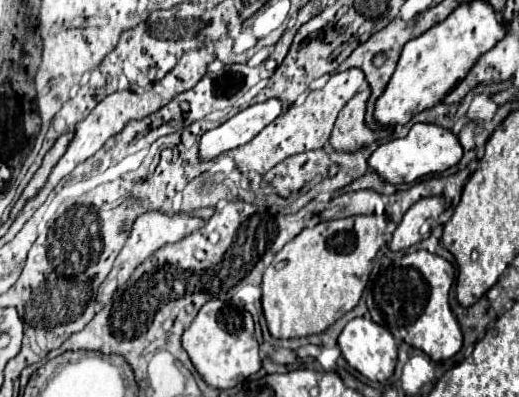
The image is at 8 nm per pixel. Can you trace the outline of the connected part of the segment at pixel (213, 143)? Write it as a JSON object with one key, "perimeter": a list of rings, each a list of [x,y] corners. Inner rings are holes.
{"perimeter":[[[269,99],[239,111],[219,127],[203,133],[199,143],[199,159],[211,161],[229,149],[249,143],[261,129],[265,129],[281,113],[283,107],[279,99]]]}

